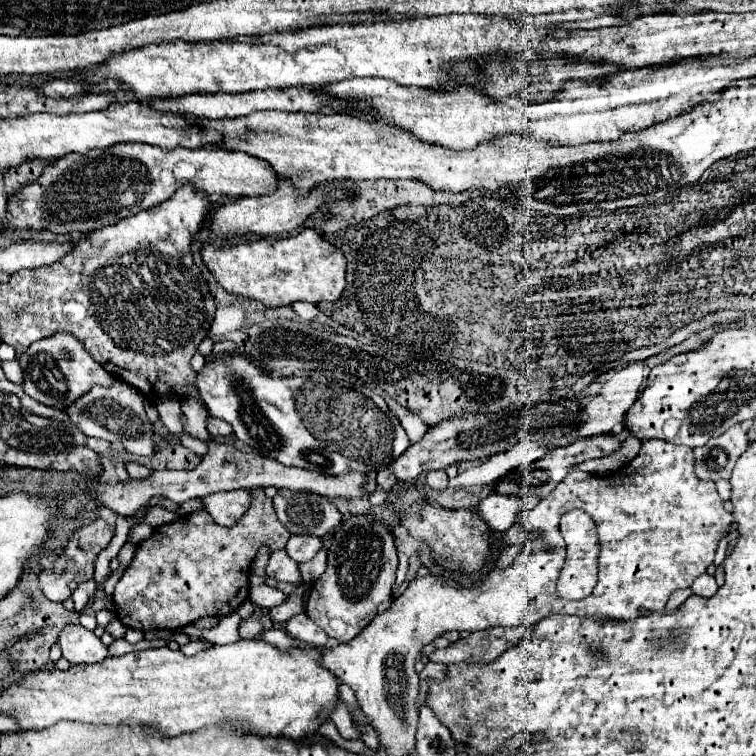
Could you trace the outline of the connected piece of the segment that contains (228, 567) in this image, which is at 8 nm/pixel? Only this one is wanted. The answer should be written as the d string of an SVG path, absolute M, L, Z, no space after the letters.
M264 489L252 491L250 509L232 527L218 525L212 519L212 515L204 509L190 513L186 517L180 517L176 523L156 527L146 541L138 543L132 563L116 583L116 591L114 591L116 615L126 627L138 629L138 631L178 629L206 615L212 615L212 617L230 615L248 599L250 565L258 553L258 547L262 543L286 543L288 537L290 537L290 531L278 521L272 507L272 499L264 495Z

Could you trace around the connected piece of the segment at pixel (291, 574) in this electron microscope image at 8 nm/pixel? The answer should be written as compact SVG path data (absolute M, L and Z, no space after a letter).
M276 549L270 553L270 561L266 565L268 577L274 577L276 581L288 581L288 583L300 583L300 571L298 563L288 557L284 549Z

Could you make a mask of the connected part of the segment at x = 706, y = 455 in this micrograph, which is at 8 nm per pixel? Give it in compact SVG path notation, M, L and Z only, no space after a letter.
M742 423L732 425L726 433L712 437L704 447L696 447L696 475L702 479L728 479L738 455L748 447L748 433Z

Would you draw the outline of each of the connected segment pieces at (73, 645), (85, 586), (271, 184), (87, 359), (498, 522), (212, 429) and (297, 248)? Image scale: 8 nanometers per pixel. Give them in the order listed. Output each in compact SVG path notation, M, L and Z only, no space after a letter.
M66 625L58 645L62 649L62 657L66 657L72 665L80 663L100 663L108 657L106 645L82 625Z
M94 579L82 583L82 585L72 593L72 599L74 599L74 603L76 603L76 609L84 609L84 605L88 603L88 599L92 597L94 591L96 591L96 581L94 581Z
M118 143L106 149L92 149L86 155L82 153L68 153L66 157L60 157L54 161L54 165L44 169L44 175L28 183L16 197L8 201L8 221L6 229L50 229L52 233L74 233L74 231L94 231L102 229L106 225L114 225L126 217L132 217L140 211L148 211L150 207L156 207L158 203L164 203L174 195L174 191L182 185L194 185L194 189L214 195L266 195L276 191L278 187L278 175L266 163L264 159L256 159L252 155L246 155L242 151L228 151L222 147L212 147L212 149L174 149L174 151L164 151L154 145L142 145L142 143Z
M58 333L54 337L44 337L44 339L32 343L28 347L28 351L18 357L18 363L24 371L22 385L24 385L26 395L30 395L32 399L36 399L48 407L54 407L54 409L68 407L70 403L74 403L74 399L84 395L94 383L110 385L114 381L114 377L86 353L82 343L78 343L78 339L74 339L72 335L66 335L66 333Z
M488 495L478 505L478 517L492 529L492 531L506 531L522 513L520 499L508 497L508 495Z
M208 419L208 433L210 435L230 435L232 433L232 427L226 423L226 421L222 421L222 419Z
M304 229L296 237L264 237L226 249L204 245L202 259L228 293L256 299L268 307L292 305L296 301L338 301L346 287L344 253L314 229Z

